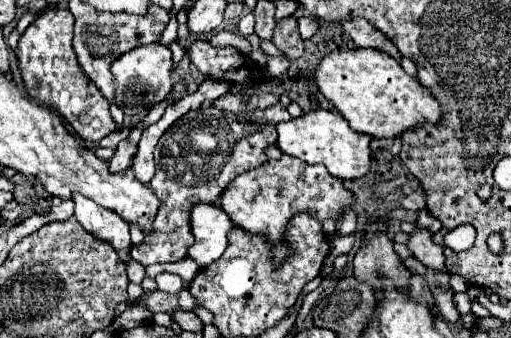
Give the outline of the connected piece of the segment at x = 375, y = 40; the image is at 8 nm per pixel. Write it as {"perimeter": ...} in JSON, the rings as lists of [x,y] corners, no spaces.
{"perimeter":[[[354,18],[354,20],[348,20],[348,22],[342,22],[342,28],[350,34],[350,38],[354,40],[354,44],[358,48],[376,48],[376,50],[390,54],[394,60],[402,58],[398,48],[378,28],[374,28],[368,20]]]}

